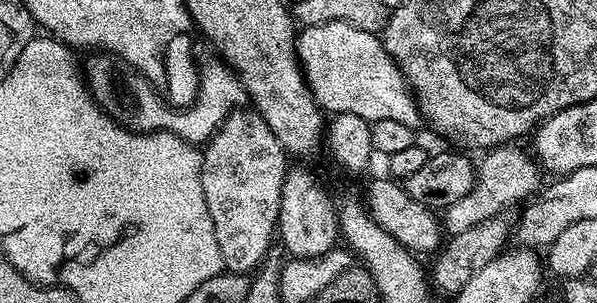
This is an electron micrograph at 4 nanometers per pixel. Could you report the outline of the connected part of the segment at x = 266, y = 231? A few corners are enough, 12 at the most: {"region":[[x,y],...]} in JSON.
{"region":[[249,107],[204,146],[221,263],[252,274],[275,241],[285,148]]}

